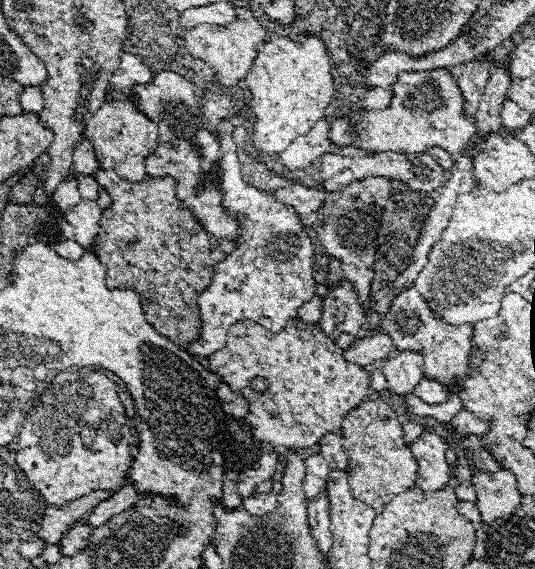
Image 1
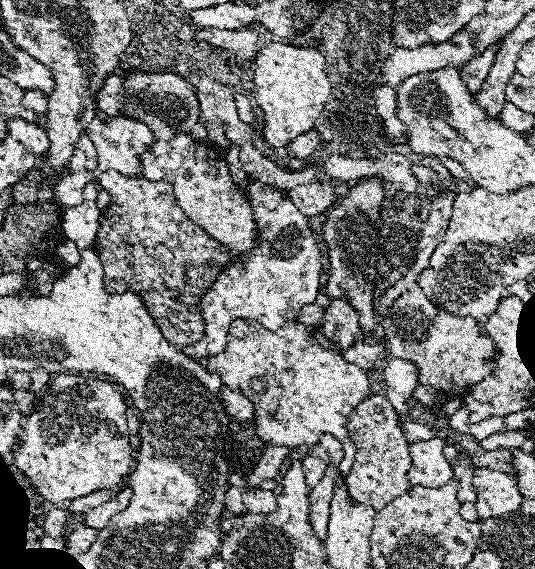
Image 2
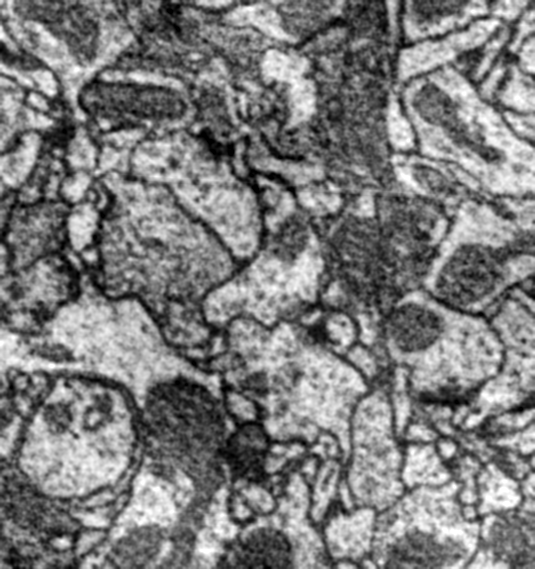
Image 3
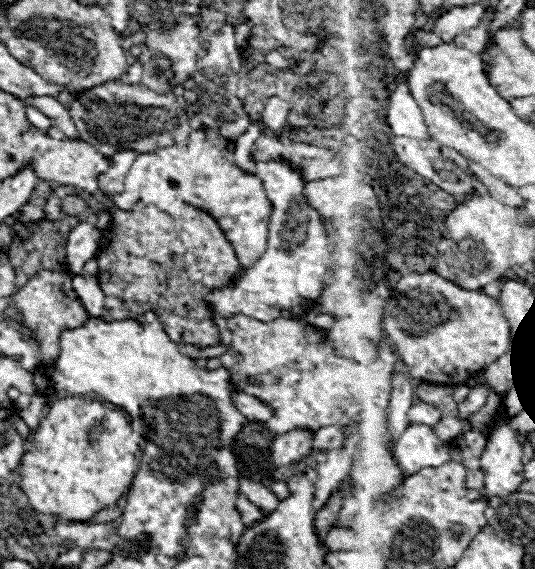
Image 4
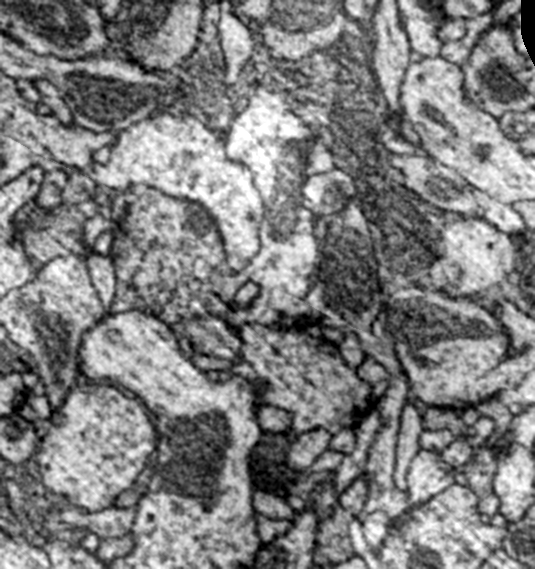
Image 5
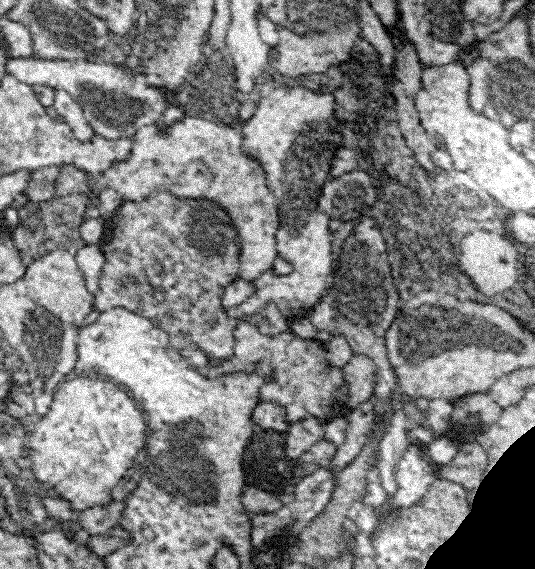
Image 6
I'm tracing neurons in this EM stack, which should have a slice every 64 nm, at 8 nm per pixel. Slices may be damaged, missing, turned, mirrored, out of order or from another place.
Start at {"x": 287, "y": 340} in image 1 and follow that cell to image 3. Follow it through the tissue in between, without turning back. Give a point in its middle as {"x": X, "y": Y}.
{"x": 291, "y": 373}

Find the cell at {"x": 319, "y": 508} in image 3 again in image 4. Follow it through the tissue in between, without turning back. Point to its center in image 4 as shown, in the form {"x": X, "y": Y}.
{"x": 332, "y": 469}

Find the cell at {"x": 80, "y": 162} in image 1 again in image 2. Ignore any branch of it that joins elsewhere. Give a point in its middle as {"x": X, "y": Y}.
{"x": 85, "y": 153}

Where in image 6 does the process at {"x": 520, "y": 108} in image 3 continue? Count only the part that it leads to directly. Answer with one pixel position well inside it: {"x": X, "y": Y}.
{"x": 510, "y": 84}

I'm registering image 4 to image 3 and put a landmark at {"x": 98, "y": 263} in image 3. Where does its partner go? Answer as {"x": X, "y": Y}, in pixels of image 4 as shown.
{"x": 97, "y": 282}

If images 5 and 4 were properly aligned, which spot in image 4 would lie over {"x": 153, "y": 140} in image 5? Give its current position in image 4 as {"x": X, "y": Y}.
{"x": 164, "y": 164}

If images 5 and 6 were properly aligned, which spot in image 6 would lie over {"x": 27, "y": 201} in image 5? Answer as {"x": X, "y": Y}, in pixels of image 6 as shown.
{"x": 15, "y": 196}

